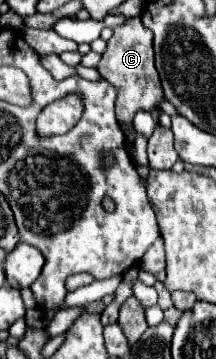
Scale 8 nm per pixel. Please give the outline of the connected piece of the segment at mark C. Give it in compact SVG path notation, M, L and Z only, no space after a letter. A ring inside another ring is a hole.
M128 18L122 26L112 28L114 34L106 44L106 50L102 54L102 60L98 64L98 72L118 88L118 100L116 100L116 120L120 126L128 128L128 144L134 144L136 130L132 126L134 116L144 110L160 110L160 102L164 100L162 84L158 78L158 72L154 68L154 50L152 50L152 32L140 22L140 18Z

